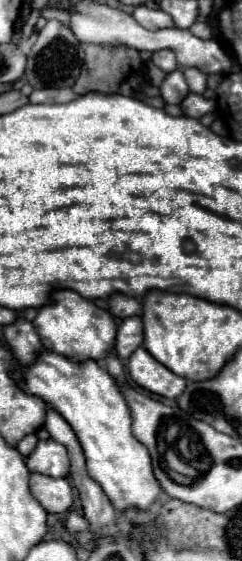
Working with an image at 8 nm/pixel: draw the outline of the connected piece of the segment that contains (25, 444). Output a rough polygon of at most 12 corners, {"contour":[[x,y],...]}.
{"contour":[[36,434],[25,436],[17,445],[23,456],[28,456],[39,439]]}

